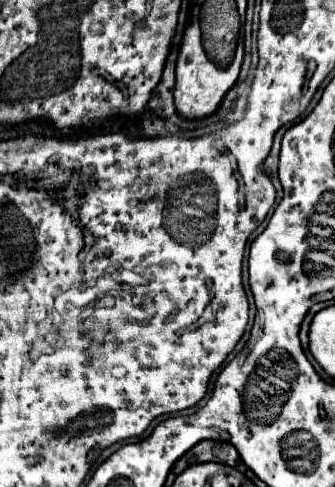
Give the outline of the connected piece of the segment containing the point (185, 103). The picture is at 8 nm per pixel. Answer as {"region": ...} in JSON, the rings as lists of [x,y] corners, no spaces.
{"region":[[[184,37],[180,43],[180,53],[176,59],[176,89],[174,103],[182,117],[198,119],[214,113],[226,95],[226,91],[234,85],[240,69],[216,69],[216,65],[206,57],[204,51],[184,51]]]}

